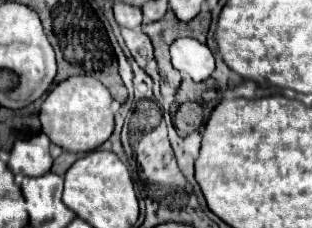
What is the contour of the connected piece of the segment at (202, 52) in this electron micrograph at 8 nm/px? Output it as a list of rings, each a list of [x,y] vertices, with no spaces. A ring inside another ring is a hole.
[[[175,39],[171,43],[171,63],[193,81],[205,81],[215,71],[215,57],[207,45],[197,39]]]

